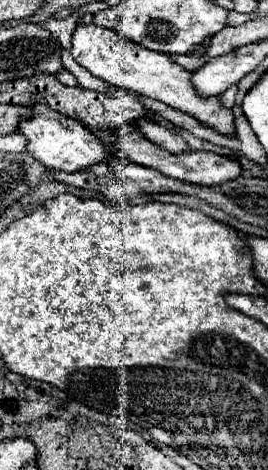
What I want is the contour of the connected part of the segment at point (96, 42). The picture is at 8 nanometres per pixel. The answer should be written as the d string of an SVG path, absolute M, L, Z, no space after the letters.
M78 21L76 29L72 33L72 57L82 67L86 67L94 77L98 77L106 83L112 83L116 87L122 87L122 89L138 93L138 95L158 99L174 109L180 109L180 111L196 117L200 123L204 123L224 135L234 133L232 111L220 107L218 97L210 97L210 99L198 97L198 93L194 91L194 87L190 83L192 73L186 71L184 67L180 67L178 63L174 63L164 53L156 53L156 51L144 49L138 43L122 39L122 35L118 35L112 29L104 29L94 23Z

